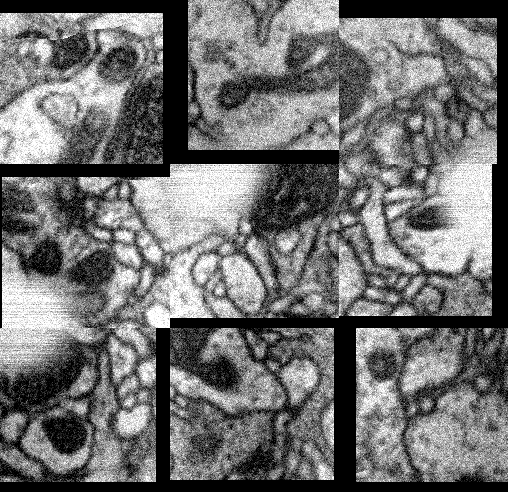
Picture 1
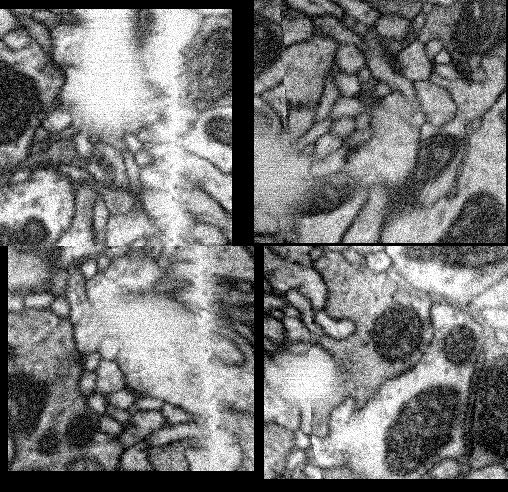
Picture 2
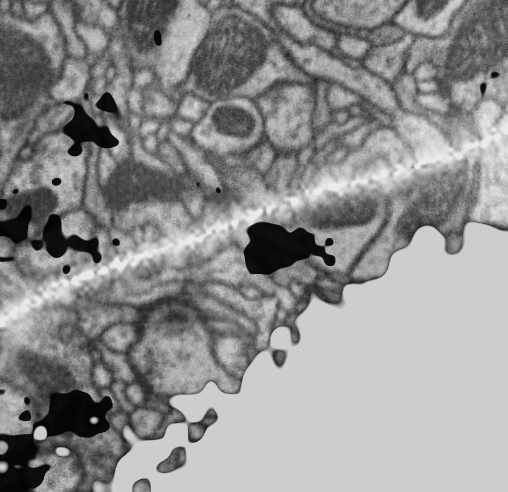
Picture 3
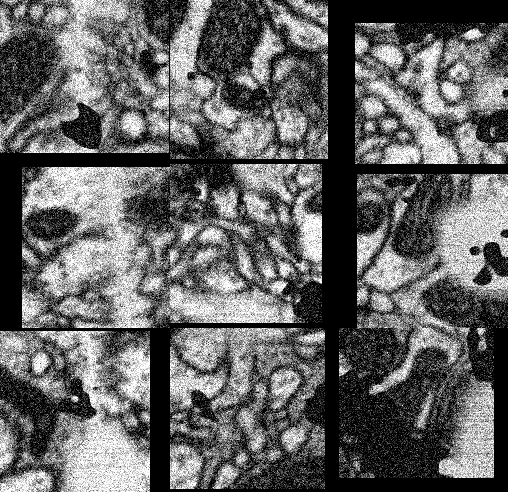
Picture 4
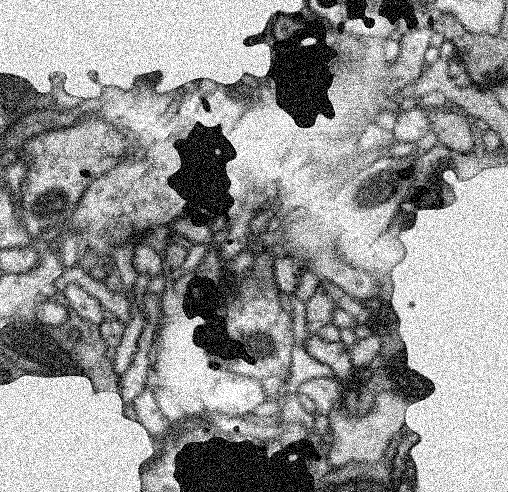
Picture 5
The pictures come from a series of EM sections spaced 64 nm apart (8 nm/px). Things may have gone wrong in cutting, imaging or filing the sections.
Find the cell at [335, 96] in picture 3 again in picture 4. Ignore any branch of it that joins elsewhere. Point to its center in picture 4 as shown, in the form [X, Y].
[372, 107]

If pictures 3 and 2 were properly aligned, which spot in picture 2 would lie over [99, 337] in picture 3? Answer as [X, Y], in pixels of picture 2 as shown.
[95, 347]

